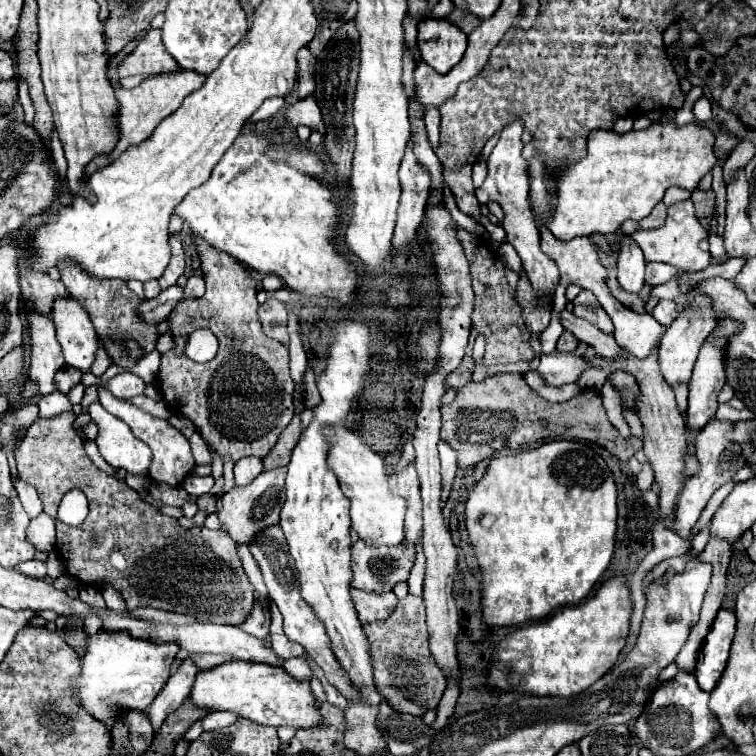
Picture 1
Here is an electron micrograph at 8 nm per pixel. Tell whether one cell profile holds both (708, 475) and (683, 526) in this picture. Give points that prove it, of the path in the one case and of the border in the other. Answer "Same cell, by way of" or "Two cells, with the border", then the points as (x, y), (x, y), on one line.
Same cell, by way of (695, 506)

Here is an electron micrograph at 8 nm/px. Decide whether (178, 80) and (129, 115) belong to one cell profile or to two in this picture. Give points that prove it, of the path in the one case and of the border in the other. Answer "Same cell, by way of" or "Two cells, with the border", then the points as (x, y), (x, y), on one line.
Same cell, by way of (150, 101), (131, 106)

